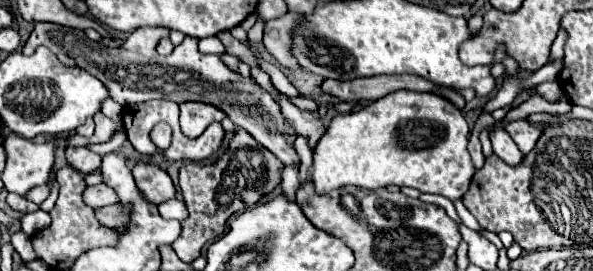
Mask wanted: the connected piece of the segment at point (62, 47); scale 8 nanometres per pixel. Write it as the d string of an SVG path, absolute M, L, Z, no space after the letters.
M36 23L22 53L30 55L40 45L48 47L56 55L66 53L76 61L78 67L98 77L106 85L106 89L110 89L110 99L120 105L136 105L150 99L166 97L168 101L174 101L178 105L186 101L200 101L224 109L224 113L238 129L252 133L252 137L256 137L262 147L272 151L282 161L282 165L300 165L300 157L294 149L296 131L286 119L282 123L280 105L266 89L262 89L252 77L242 77L240 73L228 69L218 55L202 55L196 47L194 37L186 37L172 55L158 55L156 43L164 37L164 33L168 33L164 27L142 27L134 31L124 41L124 45L104 47L96 41L90 41L84 31L54 23Z

